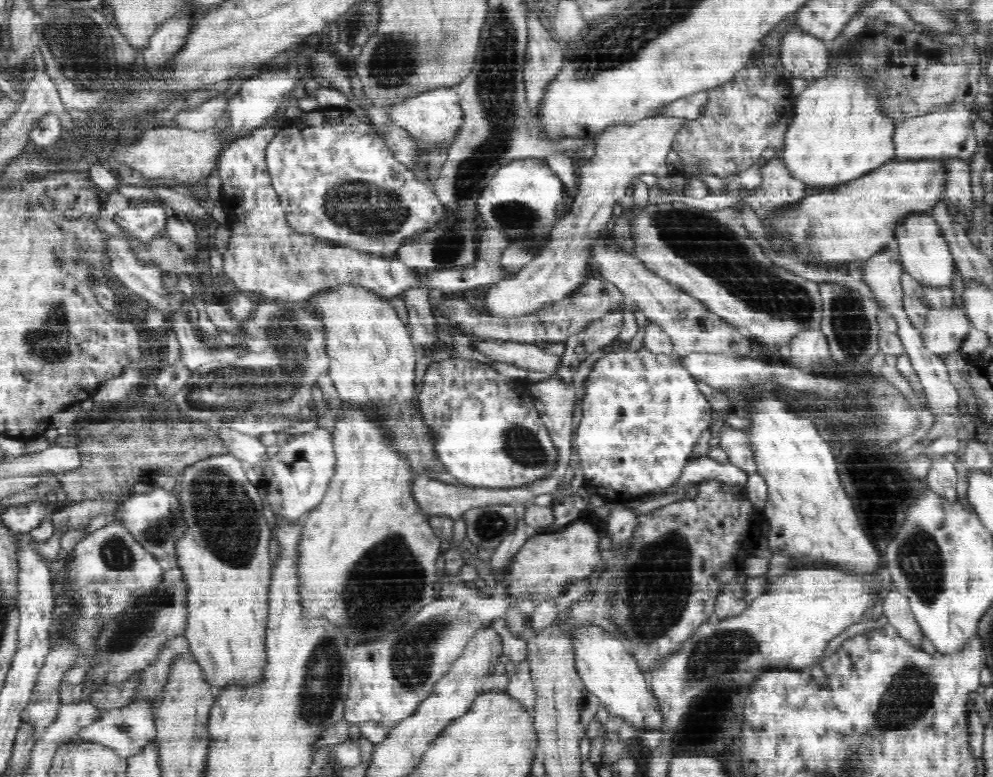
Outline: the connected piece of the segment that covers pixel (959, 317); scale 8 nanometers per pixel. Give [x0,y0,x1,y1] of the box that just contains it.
[920,306,972,360]

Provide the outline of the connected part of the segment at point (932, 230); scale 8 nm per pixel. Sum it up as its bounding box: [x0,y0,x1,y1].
[897,213,956,288]

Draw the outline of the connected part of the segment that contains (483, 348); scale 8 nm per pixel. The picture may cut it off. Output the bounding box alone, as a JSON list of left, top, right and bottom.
[470,341,562,378]

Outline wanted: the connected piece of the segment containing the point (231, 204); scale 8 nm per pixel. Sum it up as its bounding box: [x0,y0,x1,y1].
[217,128,416,302]

